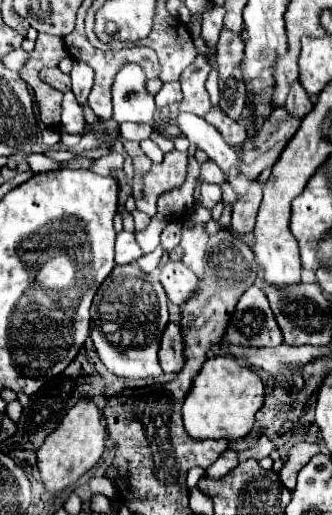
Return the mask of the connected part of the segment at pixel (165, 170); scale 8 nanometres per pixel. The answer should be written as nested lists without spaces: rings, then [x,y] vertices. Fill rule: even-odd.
[[[178,150],[164,154],[164,160],[160,164],[154,164],[150,172],[144,176],[144,198],[136,202],[136,208],[152,218],[156,214],[158,196],[162,192],[168,192],[184,184],[186,164],[188,164],[188,156]]]

